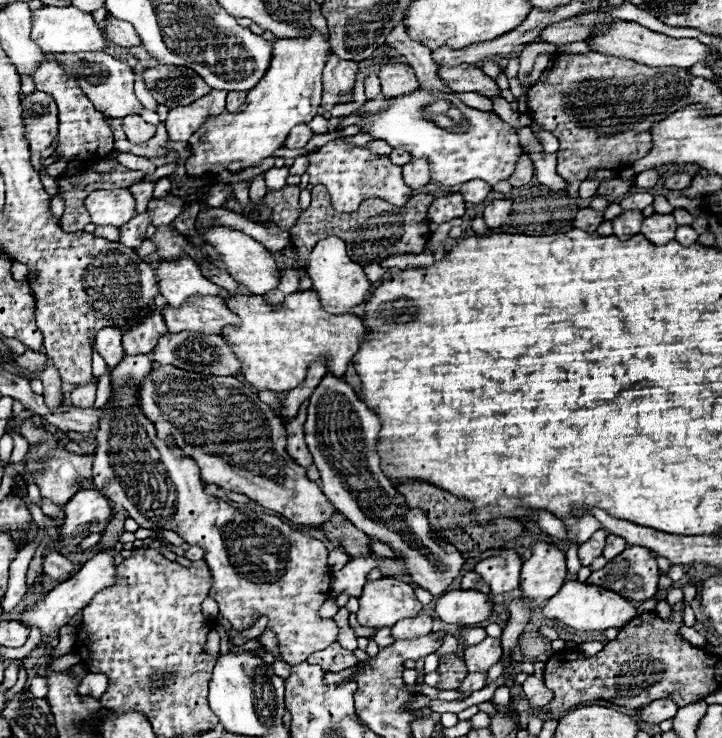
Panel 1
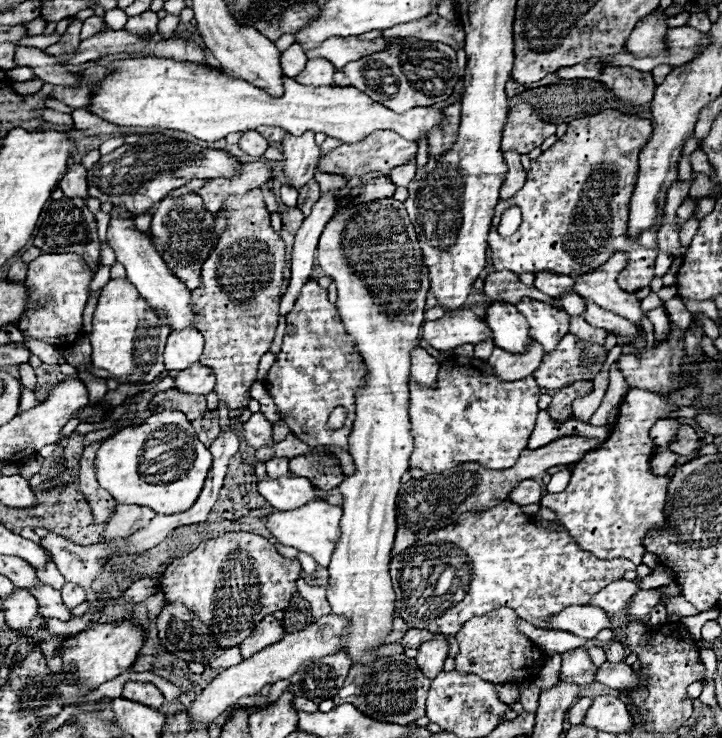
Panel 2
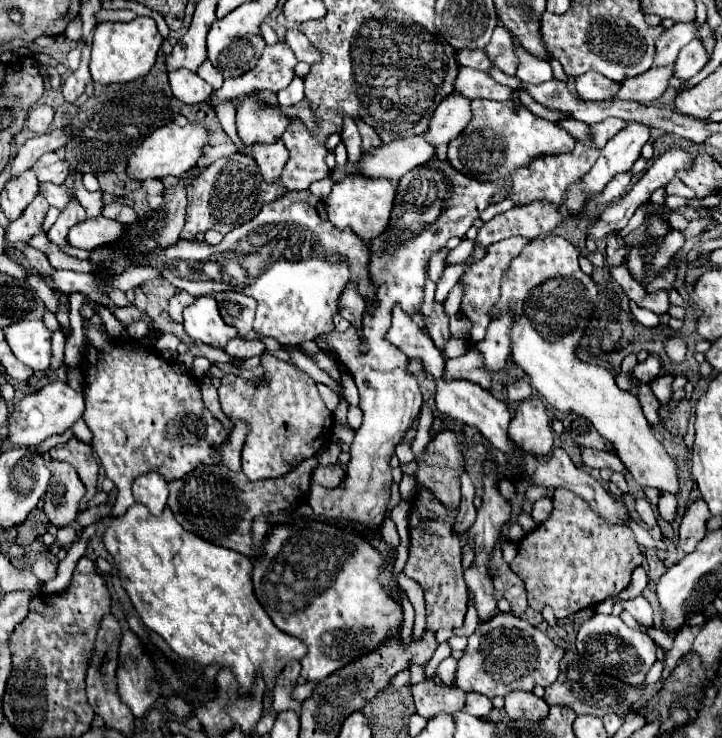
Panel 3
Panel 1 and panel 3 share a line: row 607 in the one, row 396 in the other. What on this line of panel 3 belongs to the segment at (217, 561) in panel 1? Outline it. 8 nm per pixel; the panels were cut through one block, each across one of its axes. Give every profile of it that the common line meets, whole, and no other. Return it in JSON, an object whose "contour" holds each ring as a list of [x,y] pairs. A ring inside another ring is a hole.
{"contour":[[[264,354],[260,364],[264,366],[260,384],[252,384],[236,374],[224,374],[218,388],[224,414],[248,426],[242,448],[242,472],[252,482],[284,476],[300,460],[316,456],[332,436],[332,412],[320,398],[316,382],[298,366],[270,354]]]}

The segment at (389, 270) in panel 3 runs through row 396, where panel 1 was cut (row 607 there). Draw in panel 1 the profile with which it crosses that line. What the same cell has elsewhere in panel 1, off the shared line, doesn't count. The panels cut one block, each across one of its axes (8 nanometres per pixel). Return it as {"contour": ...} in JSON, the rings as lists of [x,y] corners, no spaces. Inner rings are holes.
{"contour":[[[380,578],[368,582],[360,596],[360,610],[356,614],[362,626],[392,628],[402,618],[414,618],[422,610],[414,588],[396,578]]]}

